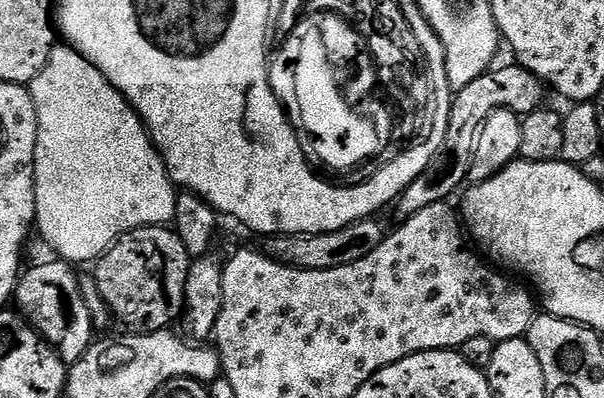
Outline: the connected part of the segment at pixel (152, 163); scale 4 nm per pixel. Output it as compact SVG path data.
M57 46L53 48L46 66L34 78L30 85L30 91L34 98L34 110L38 118L38 142L36 143L36 223L38 236L45 240L53 248L59 259L73 265L81 266L89 260L95 262L116 243L120 237L126 235L135 228L154 228L157 226L168 226L174 218L174 206L178 189L168 176L168 168L164 164L164 157L153 146L152 138L148 129L140 120L139 114L133 110L132 104L124 97L118 89L107 80L98 70L98 66L91 64L85 56L77 52L71 46Z

